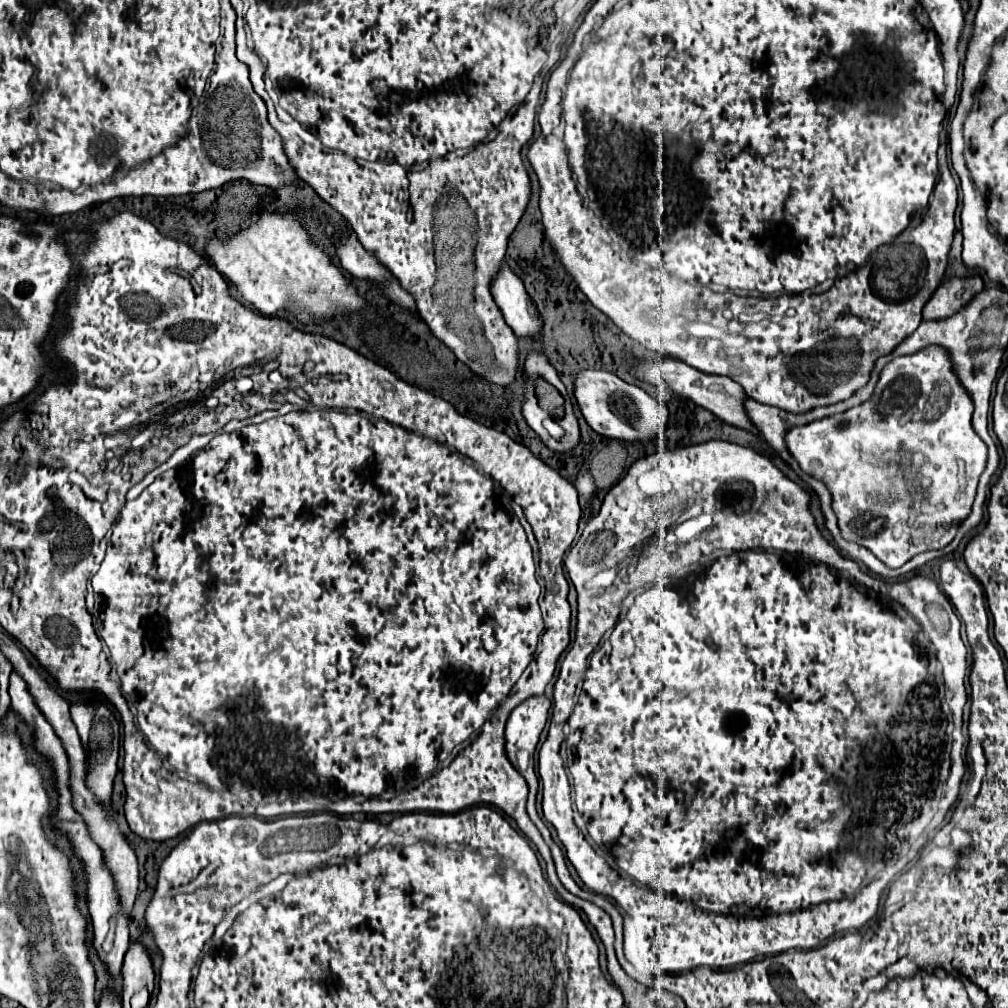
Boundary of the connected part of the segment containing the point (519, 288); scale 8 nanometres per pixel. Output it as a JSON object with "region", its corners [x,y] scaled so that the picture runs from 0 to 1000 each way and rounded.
{"region":[[[497,260],[495,270],[489,274],[487,294],[513,333],[531,333],[537,327],[535,310],[521,290],[517,276],[511,274],[503,260]]]}

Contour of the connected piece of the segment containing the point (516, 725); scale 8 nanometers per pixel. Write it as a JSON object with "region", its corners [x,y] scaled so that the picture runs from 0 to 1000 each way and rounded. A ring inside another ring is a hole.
{"region":[[[529,690],[507,706],[501,720],[501,746],[513,764],[513,746],[523,744],[529,750],[535,730],[541,722],[545,702],[547,696],[541,690]]]}

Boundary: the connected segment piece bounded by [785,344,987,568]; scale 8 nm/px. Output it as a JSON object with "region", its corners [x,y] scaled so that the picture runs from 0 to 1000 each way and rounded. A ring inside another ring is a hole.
{"region":[[[924,341],[910,347],[908,351],[886,355],[880,361],[878,369],[872,371],[872,379],[866,387],[866,393],[854,403],[846,403],[840,409],[826,411],[797,423],[787,423],[779,431],[779,440],[783,450],[793,458],[795,466],[809,476],[813,476],[811,472],[816,472],[818,468],[826,470],[828,464],[832,464],[834,468],[836,462],[836,480],[860,480],[864,478],[860,474],[866,472],[866,466],[870,462],[870,478],[864,478],[862,484],[856,484],[856,490],[848,490],[848,486],[840,490],[840,486],[832,486],[832,482],[820,482],[824,488],[824,504],[830,512],[830,520],[838,536],[858,542],[882,563],[892,563],[908,552],[908,542],[900,542],[900,534],[892,538],[892,530],[896,530],[896,526],[880,526],[880,518],[896,520],[900,522],[900,530],[904,530],[908,522],[904,522],[900,506],[908,506],[908,510],[916,510],[916,514],[928,514],[928,518],[951,520],[963,510],[967,486],[979,462],[979,442],[963,423],[965,408],[965,397],[961,391],[957,391],[957,385],[947,369],[947,361],[941,355],[939,345]],[[886,450],[900,450],[900,454],[888,456]]]}

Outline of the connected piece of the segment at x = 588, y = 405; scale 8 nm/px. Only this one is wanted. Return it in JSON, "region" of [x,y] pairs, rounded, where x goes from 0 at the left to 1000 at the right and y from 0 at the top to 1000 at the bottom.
{"region":[[[576,367],[570,371],[570,387],[568,393],[576,405],[576,411],[580,419],[592,429],[602,435],[614,435],[614,437],[644,437],[646,433],[652,433],[658,423],[664,417],[662,403],[646,395],[640,387],[634,383],[618,379],[612,371],[600,369],[600,367]]]}

